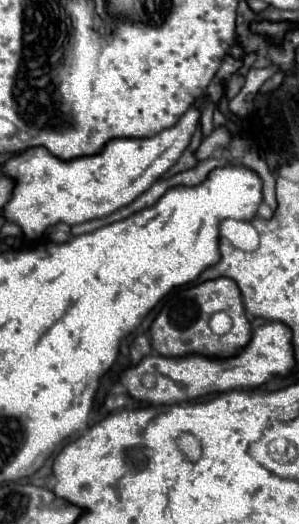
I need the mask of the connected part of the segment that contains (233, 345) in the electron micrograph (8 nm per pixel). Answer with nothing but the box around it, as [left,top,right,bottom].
[149,277,251,357]

